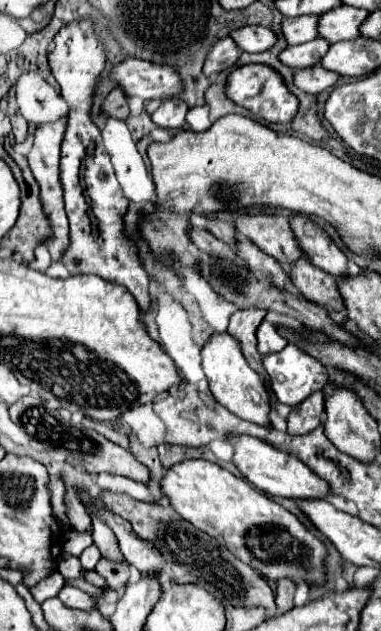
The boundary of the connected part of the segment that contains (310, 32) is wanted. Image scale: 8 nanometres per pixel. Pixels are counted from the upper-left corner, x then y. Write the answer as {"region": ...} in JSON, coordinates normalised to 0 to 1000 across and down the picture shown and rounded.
{"region":[[[761,27],[761,30],[745,30],[740,33],[740,55],[745,55],[745,62],[761,74],[819,65],[819,62],[835,59],[829,36],[835,36],[835,27],[772,27],[772,30]]]}

